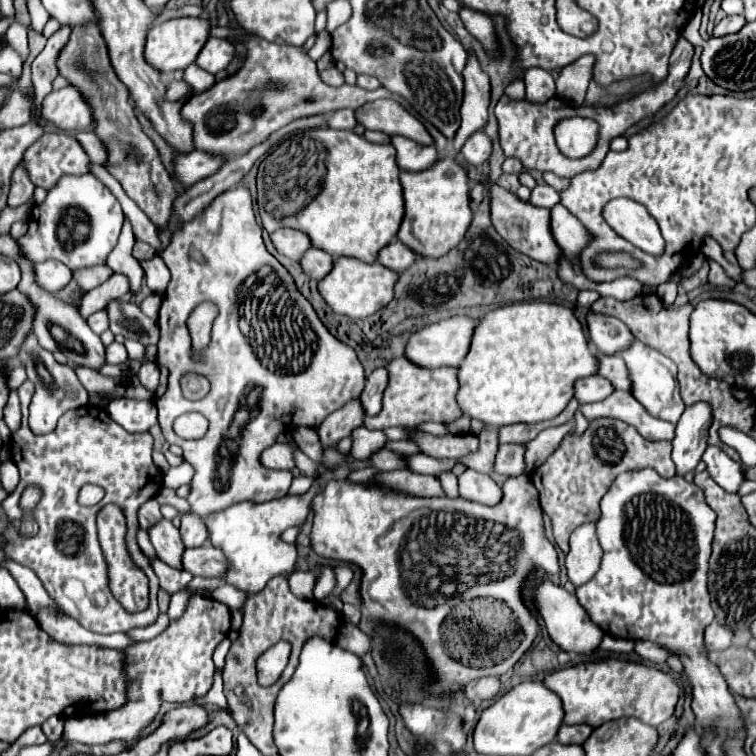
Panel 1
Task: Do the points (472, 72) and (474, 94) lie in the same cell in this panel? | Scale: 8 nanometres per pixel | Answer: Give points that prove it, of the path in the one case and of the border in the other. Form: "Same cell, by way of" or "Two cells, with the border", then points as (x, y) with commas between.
Same cell, by way of (470, 82)

